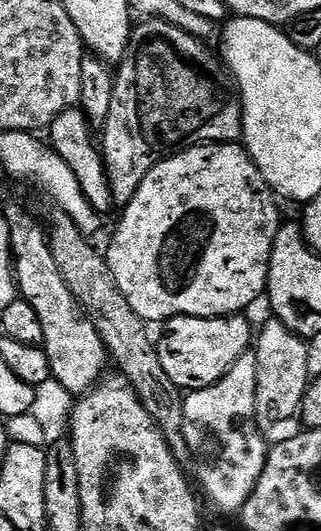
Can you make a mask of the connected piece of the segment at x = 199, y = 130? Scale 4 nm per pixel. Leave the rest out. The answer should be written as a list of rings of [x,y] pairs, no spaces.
[[[160,18],[143,20],[132,29],[131,42],[127,45],[127,57],[118,63],[117,73],[114,75],[115,87],[113,88],[112,104],[108,120],[101,130],[103,142],[101,141],[101,153],[103,156],[103,167],[107,169],[107,179],[111,189],[111,200],[116,207],[125,208],[137,196],[137,188],[141,188],[141,180],[149,173],[158,162],[164,162],[173,154],[178,154],[181,150],[188,150],[194,146],[204,144],[222,144],[224,142],[238,143],[243,136],[243,104],[239,97],[239,91],[224,63],[220,61],[210,45],[205,42],[199,42],[189,32],[177,28],[173,24],[163,22]]]

